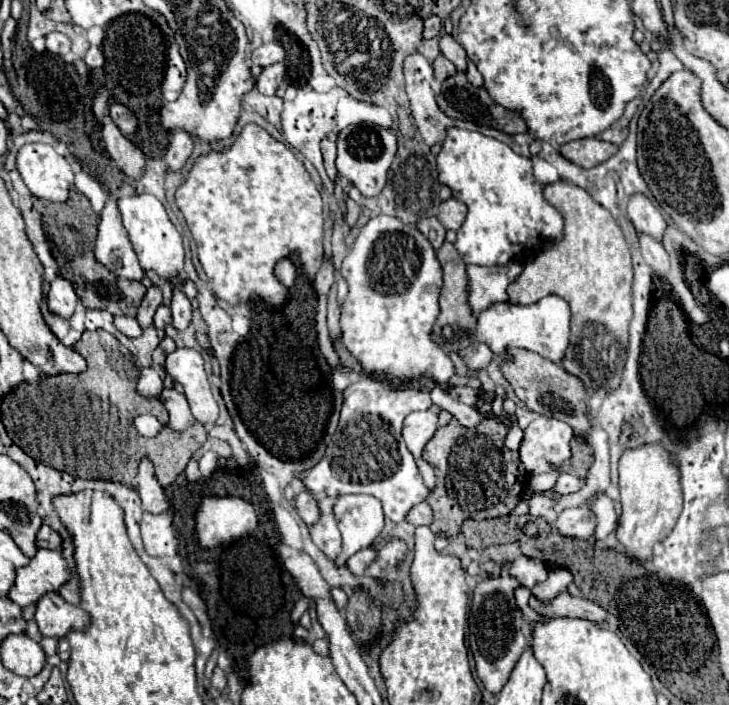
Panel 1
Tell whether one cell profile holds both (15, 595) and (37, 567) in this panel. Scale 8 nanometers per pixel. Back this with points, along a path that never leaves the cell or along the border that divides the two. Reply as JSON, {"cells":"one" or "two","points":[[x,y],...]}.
{"cells":"one","points":[[21,597],[32,595],[26,583]]}

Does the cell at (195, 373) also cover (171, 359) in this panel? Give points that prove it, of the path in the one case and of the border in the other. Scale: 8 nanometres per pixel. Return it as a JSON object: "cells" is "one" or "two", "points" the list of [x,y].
{"cells":"one","points":[[178,370]]}

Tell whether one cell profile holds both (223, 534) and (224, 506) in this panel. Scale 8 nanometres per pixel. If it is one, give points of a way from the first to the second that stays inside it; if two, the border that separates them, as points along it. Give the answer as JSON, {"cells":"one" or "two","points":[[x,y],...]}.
{"cells":"one","points":[[222,520]]}

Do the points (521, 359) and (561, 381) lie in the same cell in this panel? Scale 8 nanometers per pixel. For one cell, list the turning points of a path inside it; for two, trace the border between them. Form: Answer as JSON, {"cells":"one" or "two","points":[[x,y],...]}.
{"cells":"one","points":[[538,378]]}

